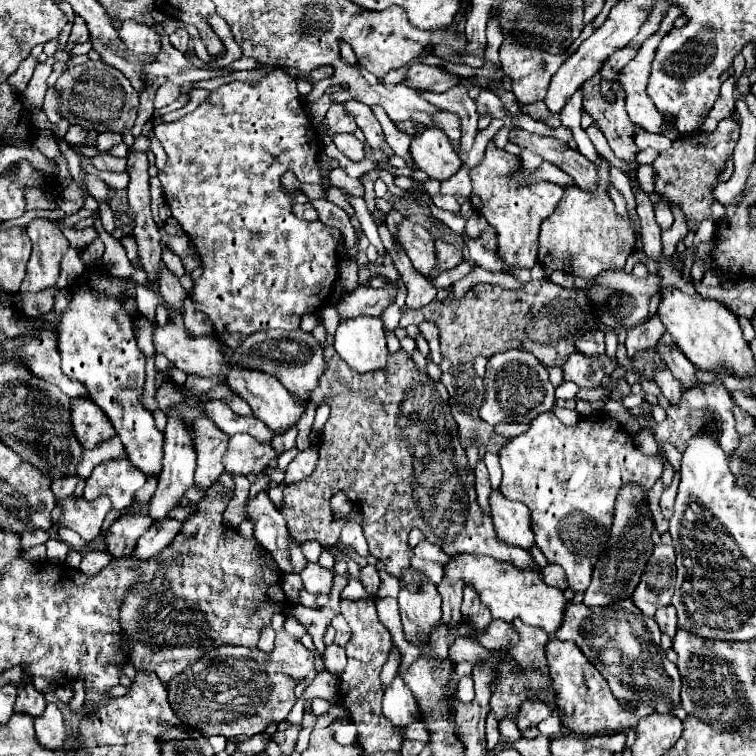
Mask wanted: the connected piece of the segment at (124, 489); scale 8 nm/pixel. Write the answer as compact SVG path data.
M111 459L99 463L85 485L85 499L95 499L99 493L111 499L113 509L123 511L133 505L135 493L145 485L145 475L141 475L129 461Z

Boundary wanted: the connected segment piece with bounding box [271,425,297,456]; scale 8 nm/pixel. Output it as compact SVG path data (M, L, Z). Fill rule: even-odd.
M296 425L290 427L283 435L274 436L271 444L273 449L277 452L278 456L284 451L289 450L295 446L296 437Z

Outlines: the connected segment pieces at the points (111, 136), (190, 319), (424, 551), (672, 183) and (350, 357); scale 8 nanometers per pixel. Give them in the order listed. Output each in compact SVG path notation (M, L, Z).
M105 132L100 133L97 136L97 146L99 152L106 153L108 152L111 147L115 144L118 144L122 141L122 137L120 133L115 132Z
M191 297L185 299L183 321L185 321L185 327L189 327L189 331L193 331L193 335L211 335L213 333L213 325L209 323L209 317L195 309Z
M429 541L419 543L419 545L413 549L413 553L415 553L417 557L421 557L421 559L427 559L427 561L433 561L433 563L439 563L439 565L443 565L443 563L449 559L437 545L433 545L433 543L429 543Z
M723 119L713 133L695 131L693 135L681 135L673 141L673 147L663 151L653 167L657 171L655 177L655 191L659 195L667 195L669 203L677 203L691 225L699 225L705 217L711 217L711 203L715 183L719 179L719 169L725 167L727 157L733 155L733 147L739 139L739 125L733 119Z
M369 315L341 319L335 331L335 351L359 373L385 367L389 351L381 319Z

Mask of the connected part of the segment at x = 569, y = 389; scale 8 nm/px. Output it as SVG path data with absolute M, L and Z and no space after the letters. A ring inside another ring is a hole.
M561 383L561 385L555 389L555 397L557 397L557 399L573 399L577 391L579 391L577 385L573 385L573 383Z

